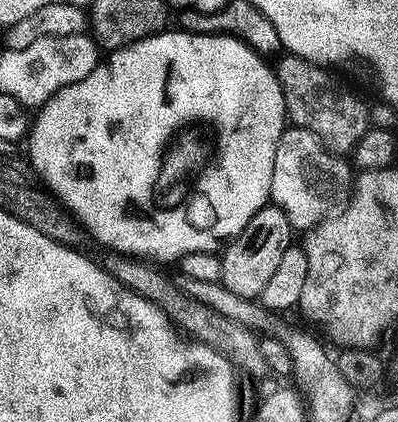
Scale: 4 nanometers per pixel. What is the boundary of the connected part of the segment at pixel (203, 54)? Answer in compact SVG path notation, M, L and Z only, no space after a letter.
M182 28L174 29L151 34L148 38L110 51L93 68L93 72L85 76L85 80L72 86L63 86L50 101L38 107L36 114L39 115L36 118L34 115L29 126L30 169L37 175L38 181L75 215L76 222L90 237L92 234L101 245L107 246L103 248L136 260L150 260L155 264L178 263L179 258L189 252L218 251L224 243L239 234L245 224L249 224L257 211L268 205L273 180L273 156L277 156L277 144L289 122L285 96L274 69L270 65L266 66L263 63L266 61L254 50L238 38L225 34L189 34Z

